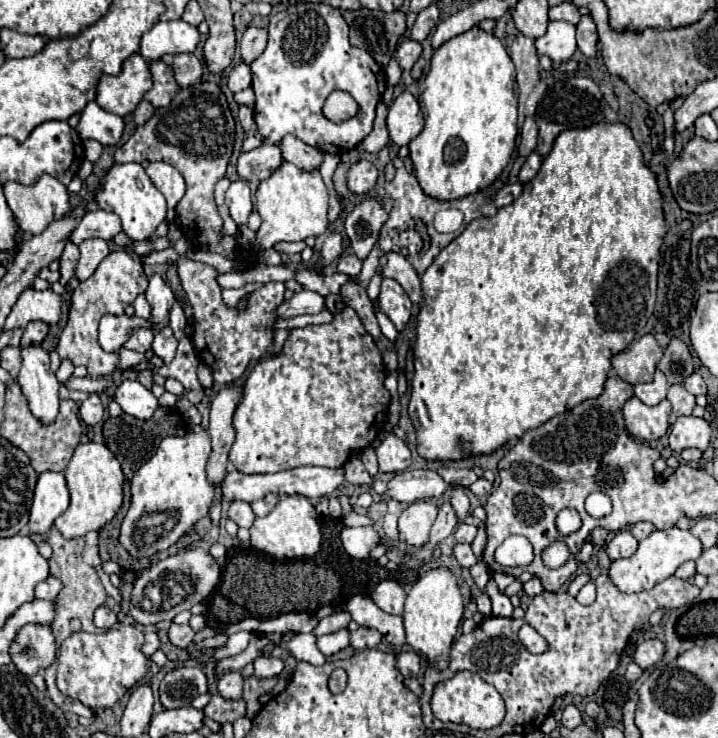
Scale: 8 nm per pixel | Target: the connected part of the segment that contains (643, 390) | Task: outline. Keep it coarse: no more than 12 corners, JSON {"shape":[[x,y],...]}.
{"shape":[[657,368],[651,382],[635,384],[635,396],[655,406],[667,396],[669,388]]}

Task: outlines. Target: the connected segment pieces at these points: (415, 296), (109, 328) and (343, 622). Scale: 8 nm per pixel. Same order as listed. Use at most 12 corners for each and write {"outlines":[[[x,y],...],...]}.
{"outlines":[[[385,254],[383,278],[397,280],[411,302],[423,302],[421,280],[405,256]],[[105,314],[99,322],[99,346],[119,352],[131,330],[149,326],[139,316]],[[337,612],[315,626],[313,634],[337,632],[347,628],[351,614]]]}

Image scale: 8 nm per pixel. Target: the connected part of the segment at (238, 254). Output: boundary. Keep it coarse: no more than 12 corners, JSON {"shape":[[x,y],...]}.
{"shape":[[215,82],[179,90],[115,152],[163,160],[187,192],[183,236],[247,268],[221,232],[213,188],[233,152],[235,120]]}

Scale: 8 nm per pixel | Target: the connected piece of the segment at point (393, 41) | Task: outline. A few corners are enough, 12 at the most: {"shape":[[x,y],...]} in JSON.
{"shape":[[343,12],[351,46],[387,66],[405,34],[405,14]]}

